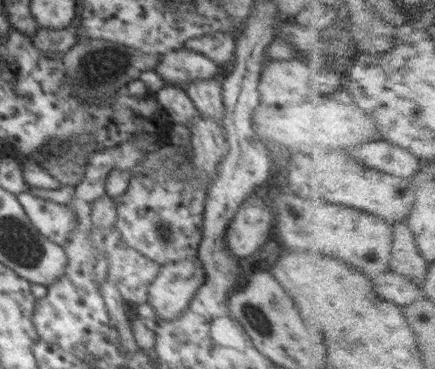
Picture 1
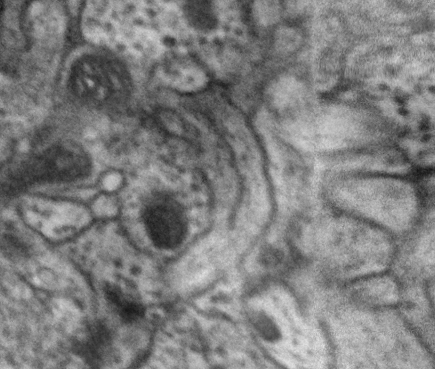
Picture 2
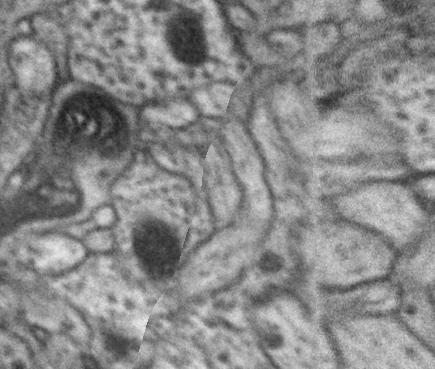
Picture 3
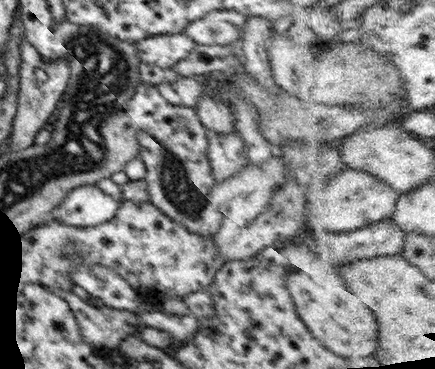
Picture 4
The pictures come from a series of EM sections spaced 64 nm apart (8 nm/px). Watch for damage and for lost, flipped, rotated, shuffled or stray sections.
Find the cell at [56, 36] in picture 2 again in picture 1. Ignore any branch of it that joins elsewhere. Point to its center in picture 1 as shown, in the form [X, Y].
[53, 8]

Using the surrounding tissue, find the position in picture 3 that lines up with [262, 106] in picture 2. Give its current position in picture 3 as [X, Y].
[260, 113]

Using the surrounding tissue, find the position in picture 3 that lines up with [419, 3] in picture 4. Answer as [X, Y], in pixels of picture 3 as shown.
[431, 67]

